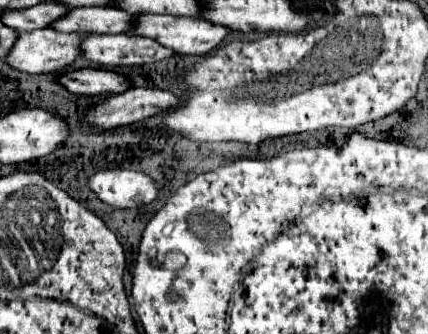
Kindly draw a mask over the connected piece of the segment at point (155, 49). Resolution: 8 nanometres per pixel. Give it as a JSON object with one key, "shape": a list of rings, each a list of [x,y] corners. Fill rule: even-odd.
{"shape":[[[89,34],[81,40],[81,54],[85,60],[103,66],[133,66],[175,56],[169,48],[163,48],[151,38],[125,36],[125,34],[117,36]]]}

